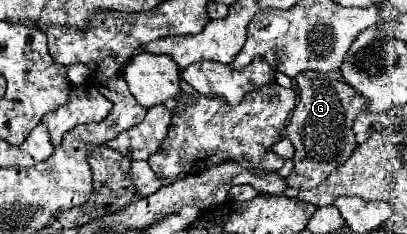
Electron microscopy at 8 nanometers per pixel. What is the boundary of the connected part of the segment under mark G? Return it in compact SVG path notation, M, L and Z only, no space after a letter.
M300 72L296 78L298 86L298 104L288 120L286 126L286 136L294 144L294 170L286 178L288 186L300 188L300 190L310 190L318 188L334 168L344 164L350 154L356 148L354 132L352 132L352 122L354 118L364 112L366 100L354 92L346 82L328 78L322 72Z

